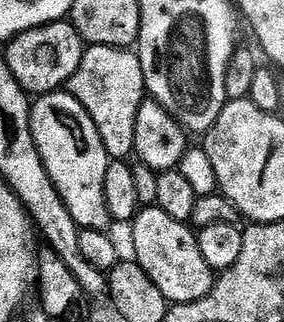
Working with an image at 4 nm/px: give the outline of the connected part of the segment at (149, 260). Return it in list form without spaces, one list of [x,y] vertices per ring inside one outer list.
[[[144,206],[136,213],[136,219],[131,221],[130,228],[132,228],[133,252],[131,255],[136,263],[142,266],[142,270],[146,270],[146,274],[150,274],[150,282],[154,282],[154,286],[158,286],[158,290],[162,290],[169,305],[198,302],[199,299],[206,298],[212,288],[216,286],[218,276],[206,262],[206,258],[202,258],[199,235],[185,221],[170,218],[170,214],[166,214],[166,210],[161,208]]]

